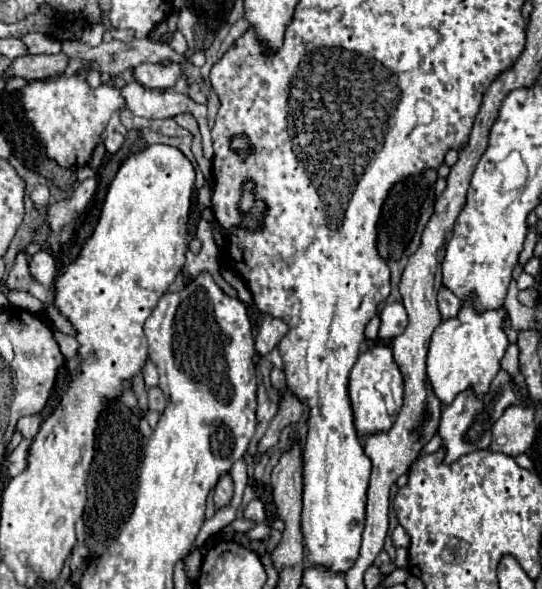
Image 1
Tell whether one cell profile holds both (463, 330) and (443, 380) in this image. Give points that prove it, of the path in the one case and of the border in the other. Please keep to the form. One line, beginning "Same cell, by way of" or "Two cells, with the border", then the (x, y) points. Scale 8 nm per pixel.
Same cell, by way of (451, 383)

